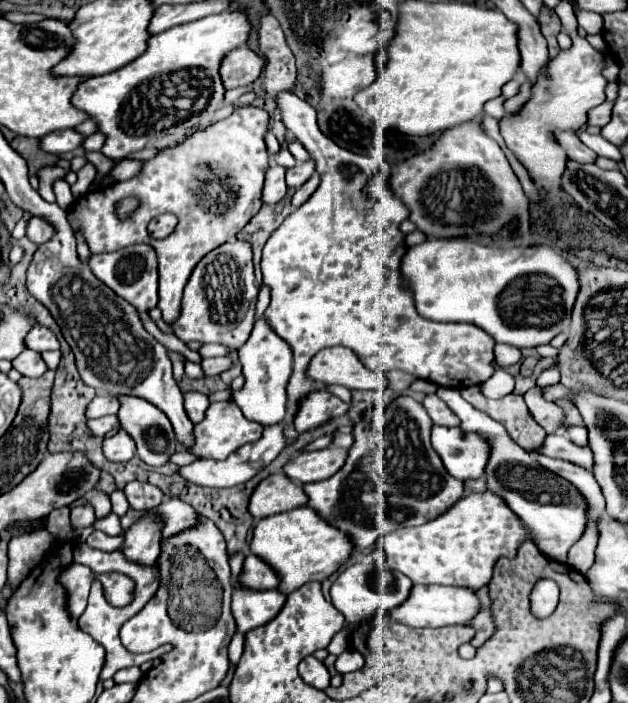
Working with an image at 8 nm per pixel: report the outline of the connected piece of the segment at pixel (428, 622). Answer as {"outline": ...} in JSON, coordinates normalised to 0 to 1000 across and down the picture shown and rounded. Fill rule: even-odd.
{"outline":[[[656,834],[653,848],[618,876],[627,885],[646,888],[646,890],[685,890],[685,893],[701,893],[701,890],[717,890],[717,888],[745,888],[745,882],[761,871],[764,859],[761,851],[755,848],[755,839],[748,836],[723,836],[723,834]]]}

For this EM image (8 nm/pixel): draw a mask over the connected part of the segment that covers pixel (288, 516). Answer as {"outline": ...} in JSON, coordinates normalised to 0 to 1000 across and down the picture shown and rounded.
{"outline":[[[481,720],[462,728],[449,728],[449,731],[411,740],[401,757],[398,785],[424,797],[424,802],[439,811],[446,822],[443,839],[449,845],[462,845],[487,828],[497,828],[497,825],[513,828],[525,817],[532,817],[557,794],[561,774],[551,760],[519,745],[500,725]]]}

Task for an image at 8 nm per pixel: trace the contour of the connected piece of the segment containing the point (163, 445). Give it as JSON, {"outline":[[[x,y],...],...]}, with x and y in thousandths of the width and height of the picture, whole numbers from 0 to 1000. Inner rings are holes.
{"outline":[[[188,563],[188,572],[191,572],[191,583],[185,592],[191,600],[191,612],[204,615],[207,623],[217,629],[220,649],[239,663],[264,660],[268,651],[280,643],[280,620],[277,620],[274,603],[264,595],[264,589],[258,583],[252,583],[252,578],[232,572],[220,563]]]}

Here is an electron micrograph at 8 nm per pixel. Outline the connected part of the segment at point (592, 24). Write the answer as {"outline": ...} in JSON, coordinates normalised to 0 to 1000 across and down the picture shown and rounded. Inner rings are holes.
{"outline":[[[917,14],[917,26],[920,26],[920,37],[927,37],[936,48],[955,48],[955,43],[959,43],[959,23],[955,20]]]}

